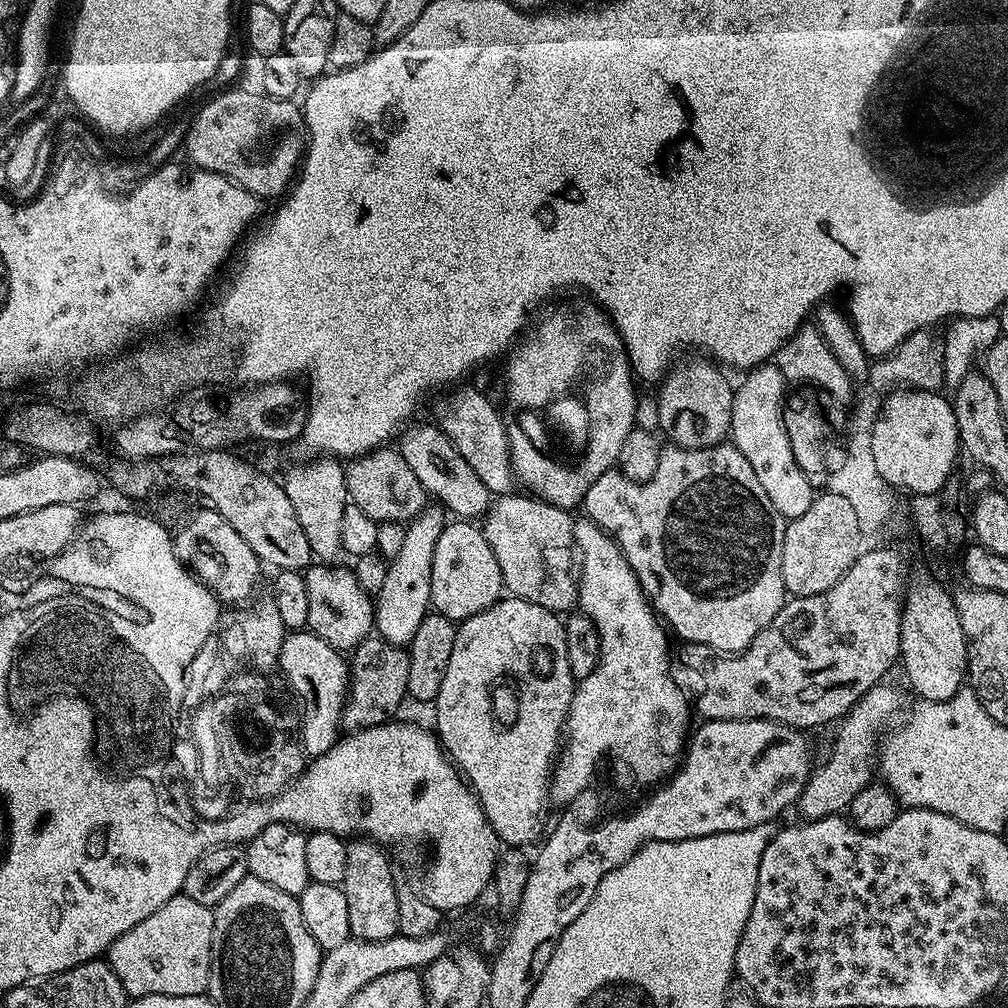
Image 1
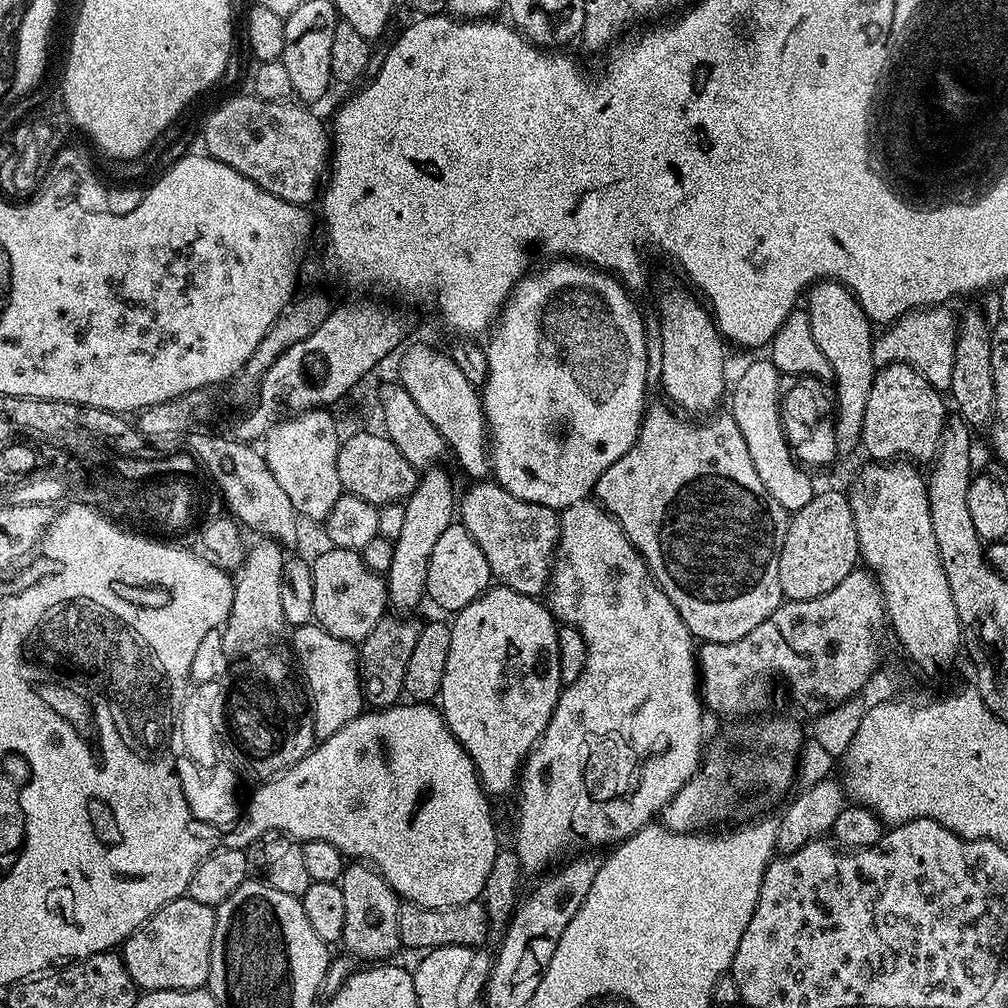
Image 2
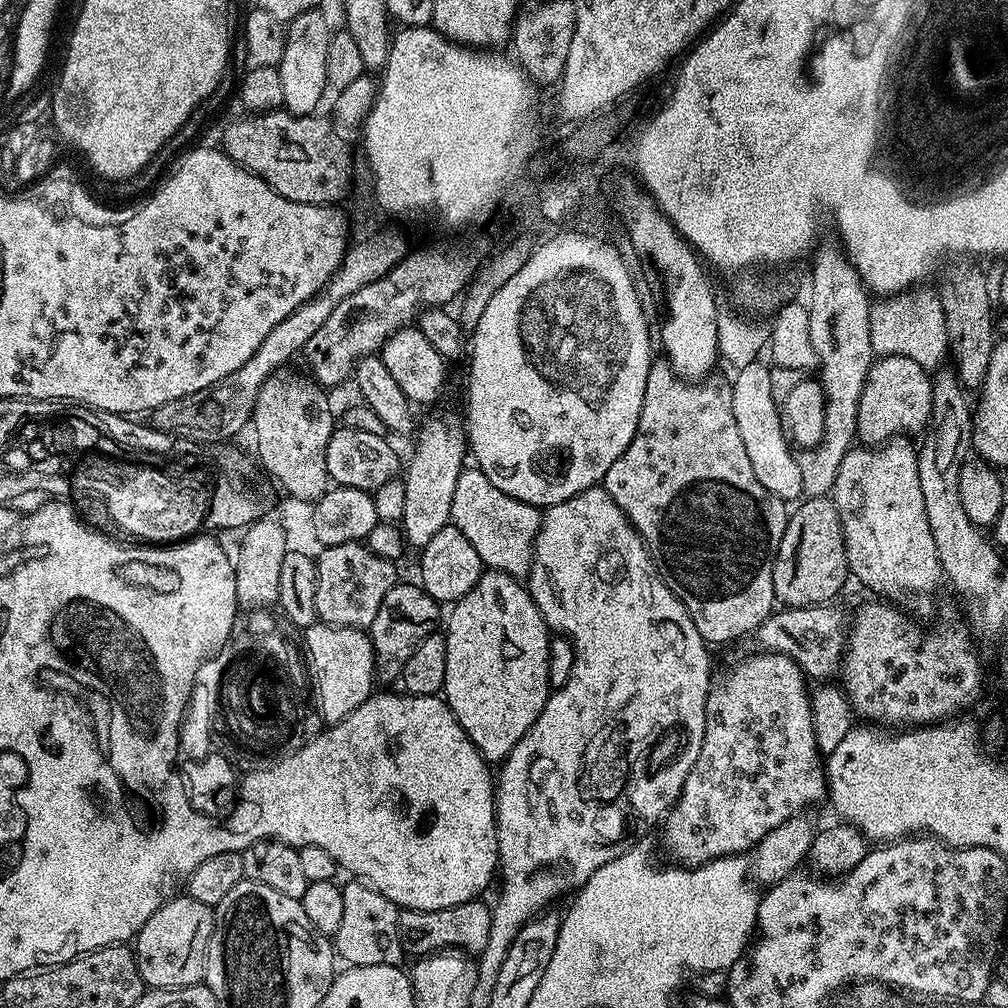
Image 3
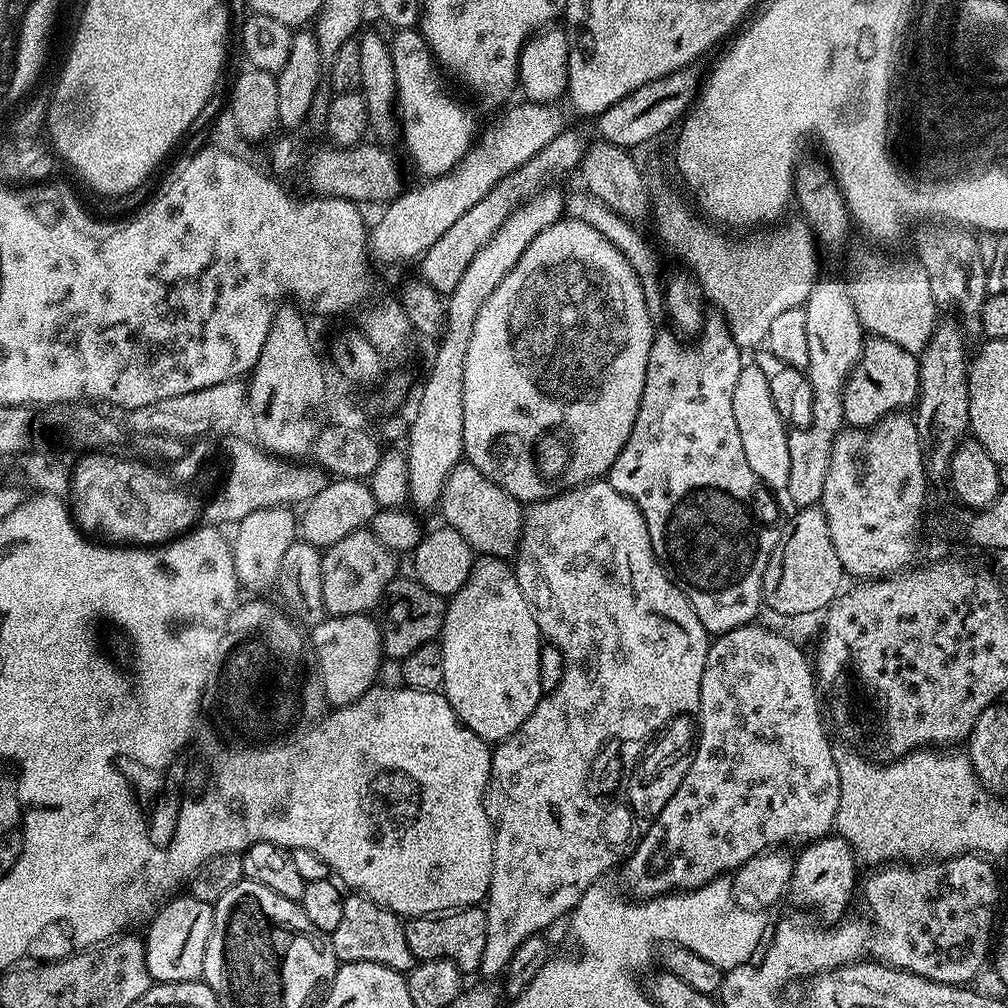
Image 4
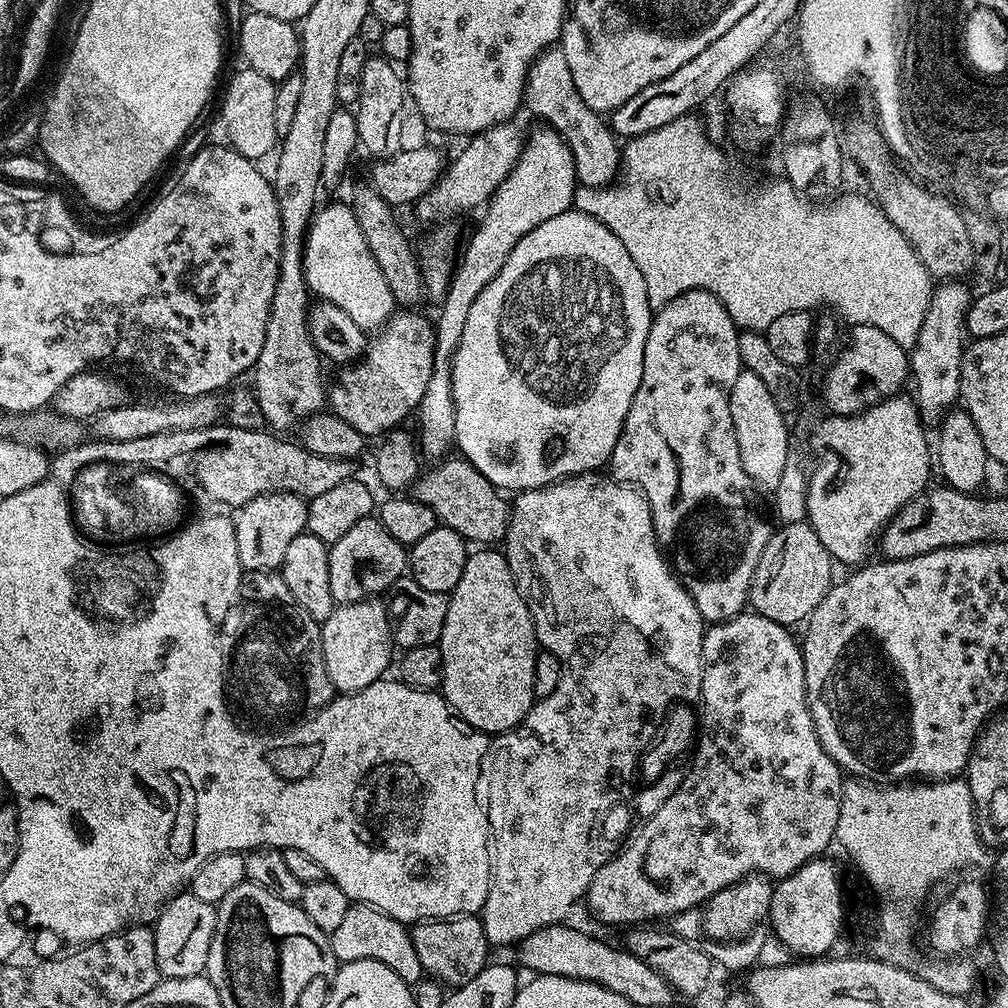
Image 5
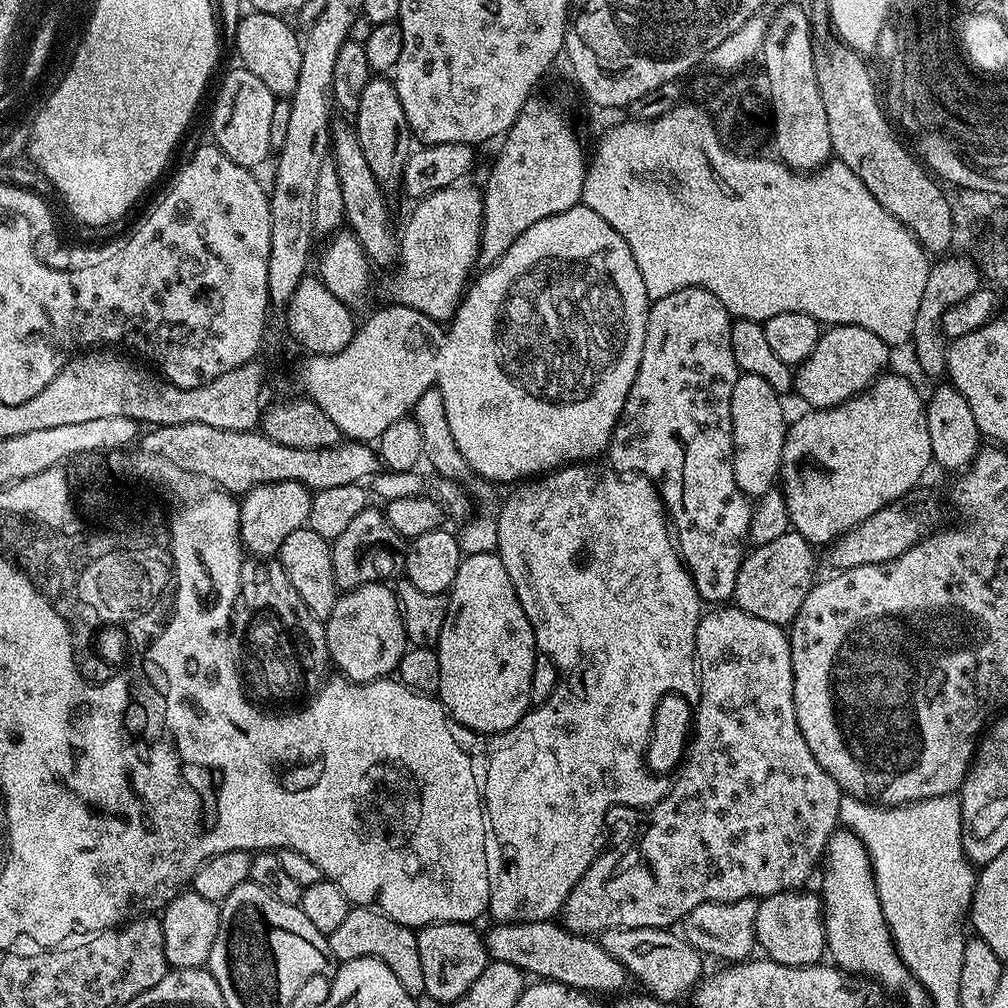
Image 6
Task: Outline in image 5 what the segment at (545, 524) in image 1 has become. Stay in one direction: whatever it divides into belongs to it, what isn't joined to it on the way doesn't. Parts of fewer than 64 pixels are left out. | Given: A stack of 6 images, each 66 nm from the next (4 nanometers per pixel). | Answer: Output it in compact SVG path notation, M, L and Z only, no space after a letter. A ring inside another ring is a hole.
M452 459L437 463L440 465L429 472L428 469L421 471L410 487L411 499L430 506L437 521L454 530L465 542L476 546L499 545L508 529L509 501L500 497L503 496L501 489L495 488L468 459Z

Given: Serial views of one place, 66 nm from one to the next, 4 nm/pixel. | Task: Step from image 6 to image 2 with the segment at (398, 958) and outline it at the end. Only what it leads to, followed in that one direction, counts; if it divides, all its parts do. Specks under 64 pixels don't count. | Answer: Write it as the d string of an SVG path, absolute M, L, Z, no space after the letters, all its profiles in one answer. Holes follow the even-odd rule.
M364 862L349 863L340 875L338 883L346 905L343 947L348 947L353 952L353 957L361 956L364 962L384 962L395 957L392 955L402 948L398 934L402 901L396 891L385 882L384 877L375 868Z

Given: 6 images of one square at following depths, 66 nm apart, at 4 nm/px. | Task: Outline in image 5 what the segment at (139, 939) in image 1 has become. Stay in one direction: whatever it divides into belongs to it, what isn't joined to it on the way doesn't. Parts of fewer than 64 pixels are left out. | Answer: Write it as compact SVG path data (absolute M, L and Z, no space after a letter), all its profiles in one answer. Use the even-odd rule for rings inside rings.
M191 890L172 897L154 921L154 954L158 954L161 977L169 980L190 978L201 975L207 969L210 942L216 929L216 910L217 905L202 902L202 898L195 896Z

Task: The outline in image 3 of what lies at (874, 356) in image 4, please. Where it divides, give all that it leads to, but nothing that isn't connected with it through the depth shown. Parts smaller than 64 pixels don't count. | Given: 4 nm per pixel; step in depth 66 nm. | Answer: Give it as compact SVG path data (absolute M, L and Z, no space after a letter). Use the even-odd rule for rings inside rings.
M882 356L873 359L870 370L866 374L866 386L862 388L862 398L858 404L858 426L856 427L856 434L859 443L864 446L883 446L893 438L898 438L907 434L908 432L917 432L917 434L923 433L928 426L928 419L932 413L932 376L929 369L918 366L918 362L914 362L910 358L902 358L901 356Z

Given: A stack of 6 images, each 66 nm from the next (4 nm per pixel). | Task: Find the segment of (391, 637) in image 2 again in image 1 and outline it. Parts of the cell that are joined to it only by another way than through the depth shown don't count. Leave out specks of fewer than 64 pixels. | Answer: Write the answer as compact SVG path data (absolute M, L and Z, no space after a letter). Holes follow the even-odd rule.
M373 634L354 649L350 656L348 700L344 703L341 729L345 733L360 732L363 728L389 723L408 696L410 658L407 647L391 644Z

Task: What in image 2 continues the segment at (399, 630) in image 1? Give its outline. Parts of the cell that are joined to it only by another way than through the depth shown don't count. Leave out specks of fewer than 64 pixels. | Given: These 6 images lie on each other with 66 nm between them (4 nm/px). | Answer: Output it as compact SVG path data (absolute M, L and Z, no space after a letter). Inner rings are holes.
M433 466L416 481L416 489L403 501L404 519L402 530L394 542L394 562L386 573L388 598L393 609L412 608L425 599L426 570L430 566L430 553L446 526L454 523L458 512L458 492L452 489L452 480L443 472L443 467Z

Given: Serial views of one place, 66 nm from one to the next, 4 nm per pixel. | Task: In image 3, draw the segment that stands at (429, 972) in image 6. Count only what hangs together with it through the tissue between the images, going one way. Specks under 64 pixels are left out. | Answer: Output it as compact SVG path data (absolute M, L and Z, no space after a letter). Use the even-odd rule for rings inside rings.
M477 898L462 906L446 910L404 910L398 918L398 938L409 957L431 956L434 952L459 950L464 954L479 954L486 950L490 938L492 909L483 899Z

